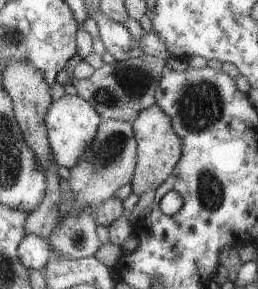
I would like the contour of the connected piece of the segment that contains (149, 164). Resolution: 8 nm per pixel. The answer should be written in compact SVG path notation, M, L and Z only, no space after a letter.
M156 104L142 110L132 122L133 137L137 142L137 163L131 181L132 192L139 197L144 192L154 192L172 174L180 160L182 141L176 134L166 113Z

